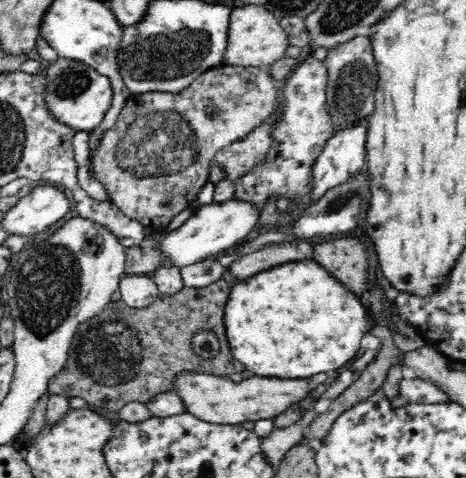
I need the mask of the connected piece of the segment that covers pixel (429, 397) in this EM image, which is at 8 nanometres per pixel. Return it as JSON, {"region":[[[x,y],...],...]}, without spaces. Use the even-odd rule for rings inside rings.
{"region":[[[407,374],[399,381],[398,393],[407,399],[408,403],[431,404],[449,401],[447,394],[438,385],[420,377],[414,377],[412,374]]]}

